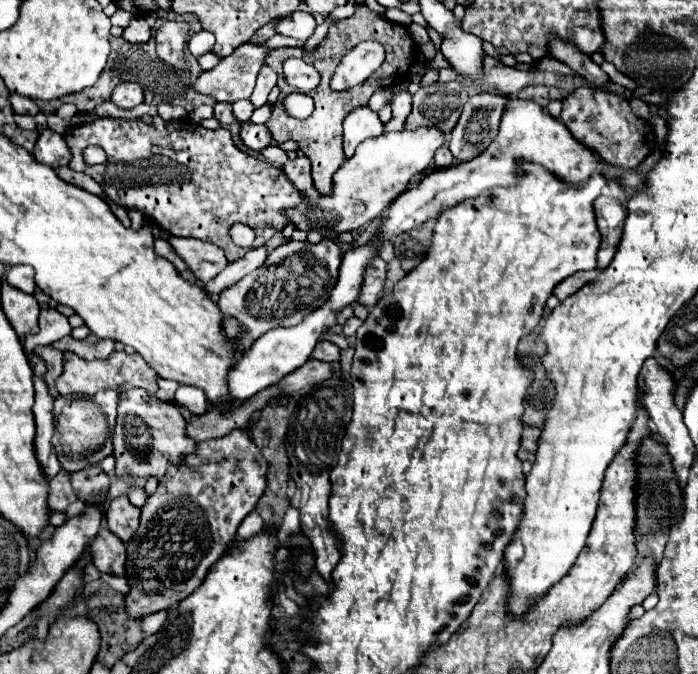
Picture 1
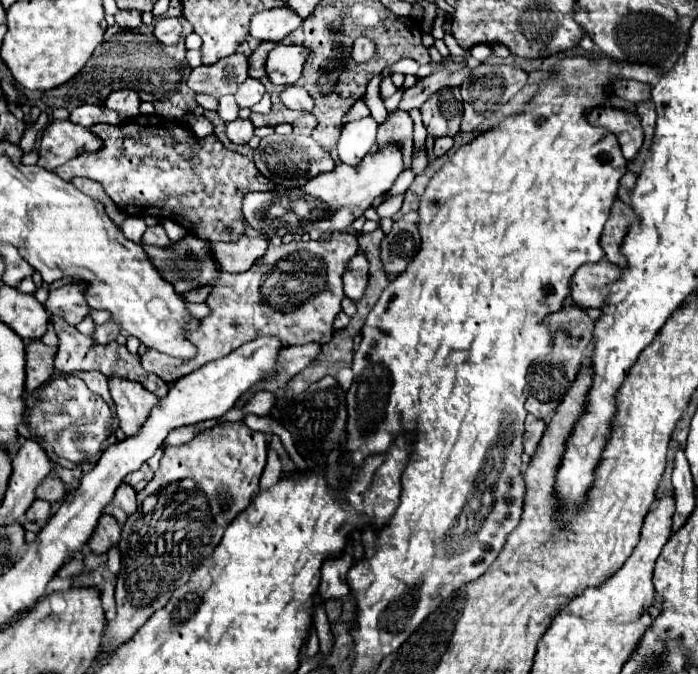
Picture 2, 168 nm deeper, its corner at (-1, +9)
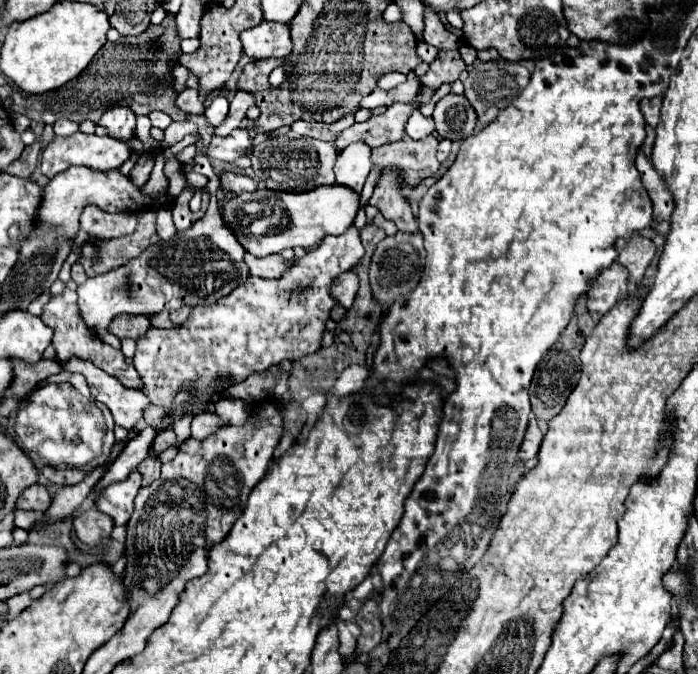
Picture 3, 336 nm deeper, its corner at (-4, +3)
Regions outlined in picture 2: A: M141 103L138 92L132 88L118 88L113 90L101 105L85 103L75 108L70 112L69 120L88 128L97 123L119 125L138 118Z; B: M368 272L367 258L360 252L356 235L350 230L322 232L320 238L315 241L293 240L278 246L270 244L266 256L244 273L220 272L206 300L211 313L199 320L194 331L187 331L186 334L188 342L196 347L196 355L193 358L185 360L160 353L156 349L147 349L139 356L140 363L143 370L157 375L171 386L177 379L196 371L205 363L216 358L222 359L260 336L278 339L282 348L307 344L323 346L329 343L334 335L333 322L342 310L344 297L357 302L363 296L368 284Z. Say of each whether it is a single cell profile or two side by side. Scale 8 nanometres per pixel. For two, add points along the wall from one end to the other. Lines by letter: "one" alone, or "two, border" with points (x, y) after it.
A: two, border (103, 103), (107, 109), (113, 110), (122, 122)
B: two, border (359, 252), (346, 263), (341, 276), (343, 293), (345, 295)

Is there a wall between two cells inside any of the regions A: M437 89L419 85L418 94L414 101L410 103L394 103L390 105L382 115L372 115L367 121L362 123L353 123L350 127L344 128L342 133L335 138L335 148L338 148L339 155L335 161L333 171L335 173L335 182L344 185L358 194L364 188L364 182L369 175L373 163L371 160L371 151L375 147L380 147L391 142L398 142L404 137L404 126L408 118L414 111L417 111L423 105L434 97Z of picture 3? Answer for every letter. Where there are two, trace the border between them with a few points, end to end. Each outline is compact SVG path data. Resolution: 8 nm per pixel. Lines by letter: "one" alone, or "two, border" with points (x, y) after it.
A: two, border (371, 149), (362, 140), (356, 140), (339, 152)

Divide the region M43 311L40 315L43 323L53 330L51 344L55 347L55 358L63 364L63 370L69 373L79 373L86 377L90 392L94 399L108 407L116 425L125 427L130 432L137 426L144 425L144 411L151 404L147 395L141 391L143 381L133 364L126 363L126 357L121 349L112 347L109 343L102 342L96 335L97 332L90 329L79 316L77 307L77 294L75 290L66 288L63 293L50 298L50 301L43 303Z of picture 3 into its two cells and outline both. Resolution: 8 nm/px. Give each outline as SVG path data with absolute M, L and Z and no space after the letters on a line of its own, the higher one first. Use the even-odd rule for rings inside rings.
M66 288L63 293L50 298L50 301L43 303L43 311L40 315L43 323L53 330L51 344L55 347L55 358L61 364L78 358L83 361L90 361L95 367L116 377L124 387L141 390L143 381L133 364L126 363L126 357L121 349L112 347L109 343L102 342L96 335L97 332L90 329L79 316L77 307L77 294L75 290Z
M72 358L63 364L63 370L86 377L94 399L108 407L116 425L125 427L128 432L144 425L144 411L151 401L143 391L124 387L116 377L95 367L90 361Z

